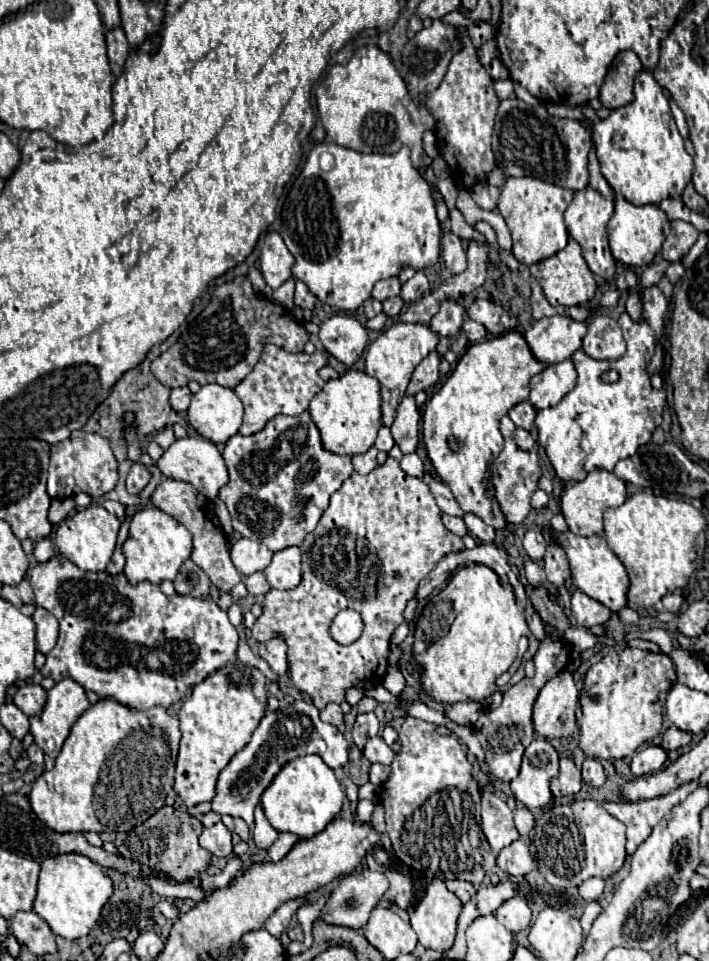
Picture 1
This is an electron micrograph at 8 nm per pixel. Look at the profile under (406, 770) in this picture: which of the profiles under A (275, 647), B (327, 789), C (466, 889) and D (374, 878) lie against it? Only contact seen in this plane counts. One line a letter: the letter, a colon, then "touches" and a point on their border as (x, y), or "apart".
A: apart
B: apart
C: touches (463, 880)
D: apart

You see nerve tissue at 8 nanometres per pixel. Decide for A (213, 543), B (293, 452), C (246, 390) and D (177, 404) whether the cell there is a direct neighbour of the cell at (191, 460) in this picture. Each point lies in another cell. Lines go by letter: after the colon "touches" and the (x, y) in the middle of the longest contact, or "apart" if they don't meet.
A: touches (189, 484)
B: touches (226, 469)
C: apart
D: apart

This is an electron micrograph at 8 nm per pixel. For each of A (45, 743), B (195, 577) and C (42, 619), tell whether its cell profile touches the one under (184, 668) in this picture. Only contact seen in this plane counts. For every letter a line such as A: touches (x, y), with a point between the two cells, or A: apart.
A: touches (73, 680)
B: touches (189, 595)
C: touches (56, 621)

